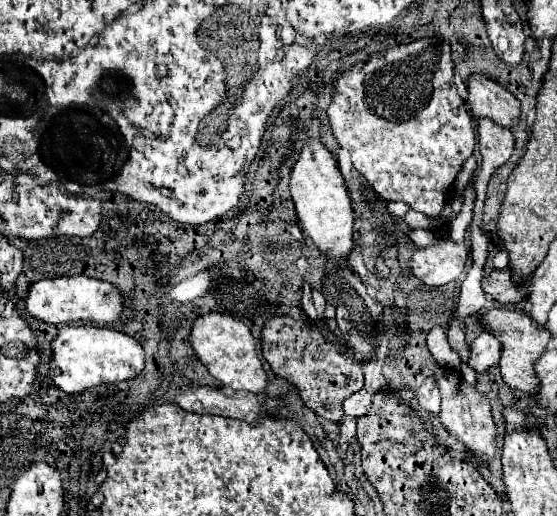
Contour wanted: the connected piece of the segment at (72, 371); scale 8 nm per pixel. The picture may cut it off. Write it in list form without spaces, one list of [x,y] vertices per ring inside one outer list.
[[[95,325],[63,327],[51,341],[51,365],[49,377],[65,393],[81,393],[87,387],[101,383],[117,383],[137,377],[143,371],[143,347],[139,341],[127,337],[121,331]]]

